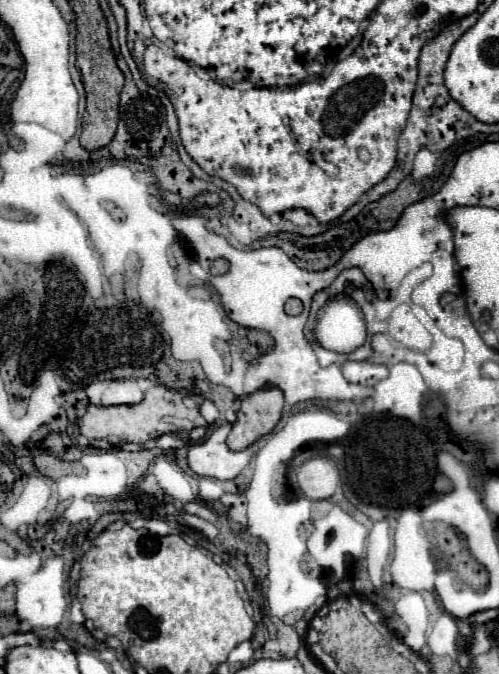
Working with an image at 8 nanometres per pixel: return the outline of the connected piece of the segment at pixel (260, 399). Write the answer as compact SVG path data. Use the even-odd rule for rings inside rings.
M279 388L253 392L237 412L237 422L227 438L231 450L245 450L261 436L269 434L283 412L283 392Z

